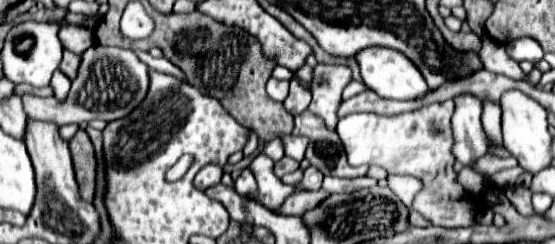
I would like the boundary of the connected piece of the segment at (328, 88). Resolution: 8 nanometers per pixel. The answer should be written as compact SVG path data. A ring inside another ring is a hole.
M315 66L315 82L311 84L311 106L309 110L321 116L329 128L337 126L337 106L341 102L343 88L351 82L351 68L347 66Z

